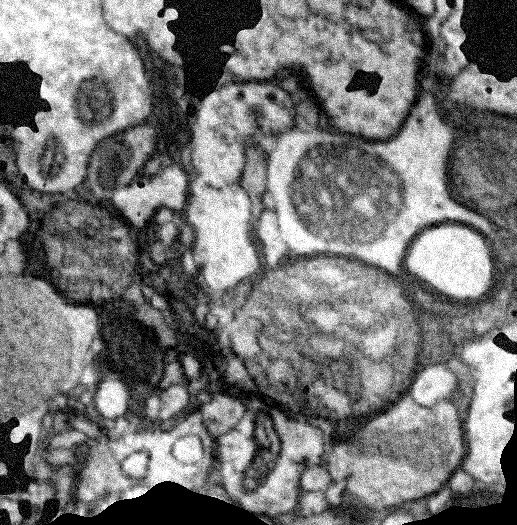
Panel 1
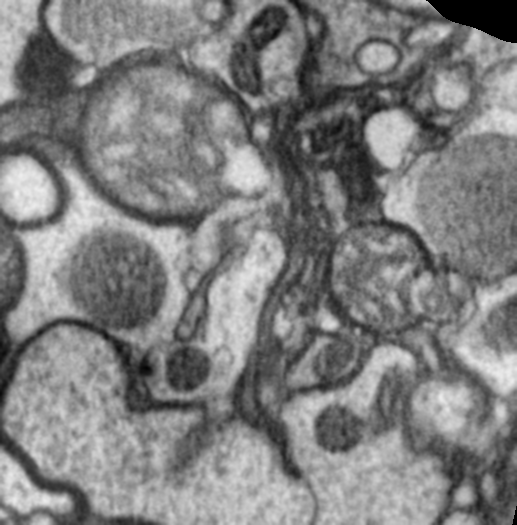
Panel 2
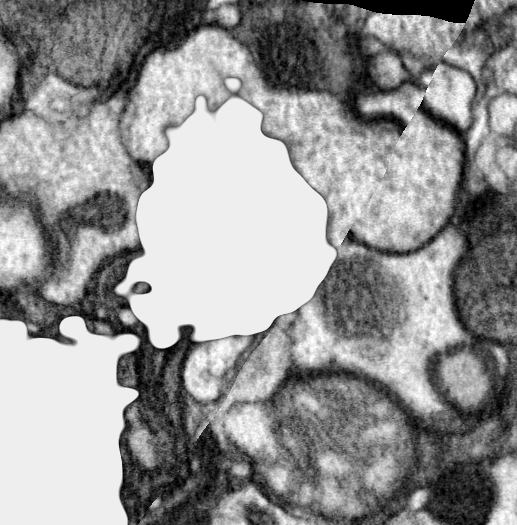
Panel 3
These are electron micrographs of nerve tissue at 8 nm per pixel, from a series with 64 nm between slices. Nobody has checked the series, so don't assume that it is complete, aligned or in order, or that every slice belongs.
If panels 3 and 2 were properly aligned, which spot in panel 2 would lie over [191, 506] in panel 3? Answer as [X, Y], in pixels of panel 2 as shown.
[315, 101]

